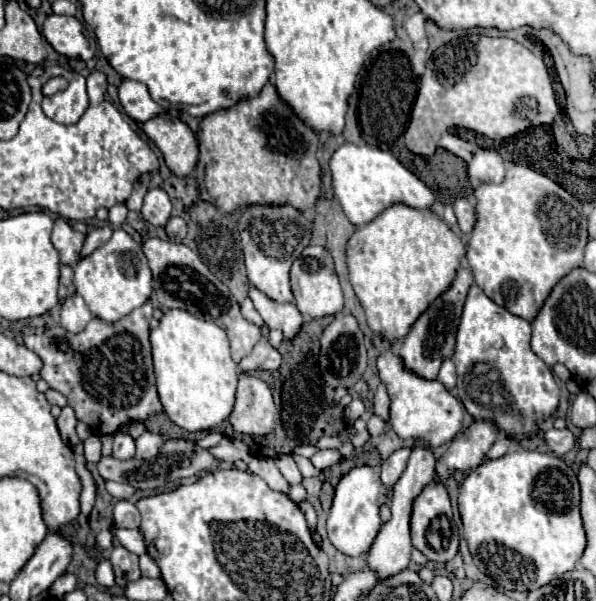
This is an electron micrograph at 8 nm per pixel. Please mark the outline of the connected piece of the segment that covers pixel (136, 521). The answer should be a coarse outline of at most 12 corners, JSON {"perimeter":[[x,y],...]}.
{"perimeter":[[118,501],[114,523],[140,527],[140,511],[130,501]]}

